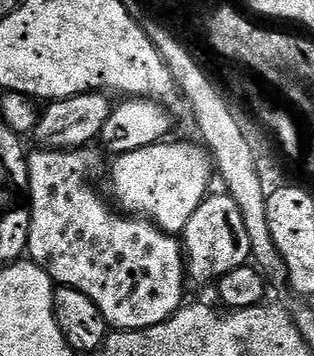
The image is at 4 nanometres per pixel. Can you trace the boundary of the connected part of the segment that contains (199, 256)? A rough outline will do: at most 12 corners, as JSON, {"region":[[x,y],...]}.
{"region":[[213,192],[182,234],[186,277],[219,282],[252,261],[242,211]]}

